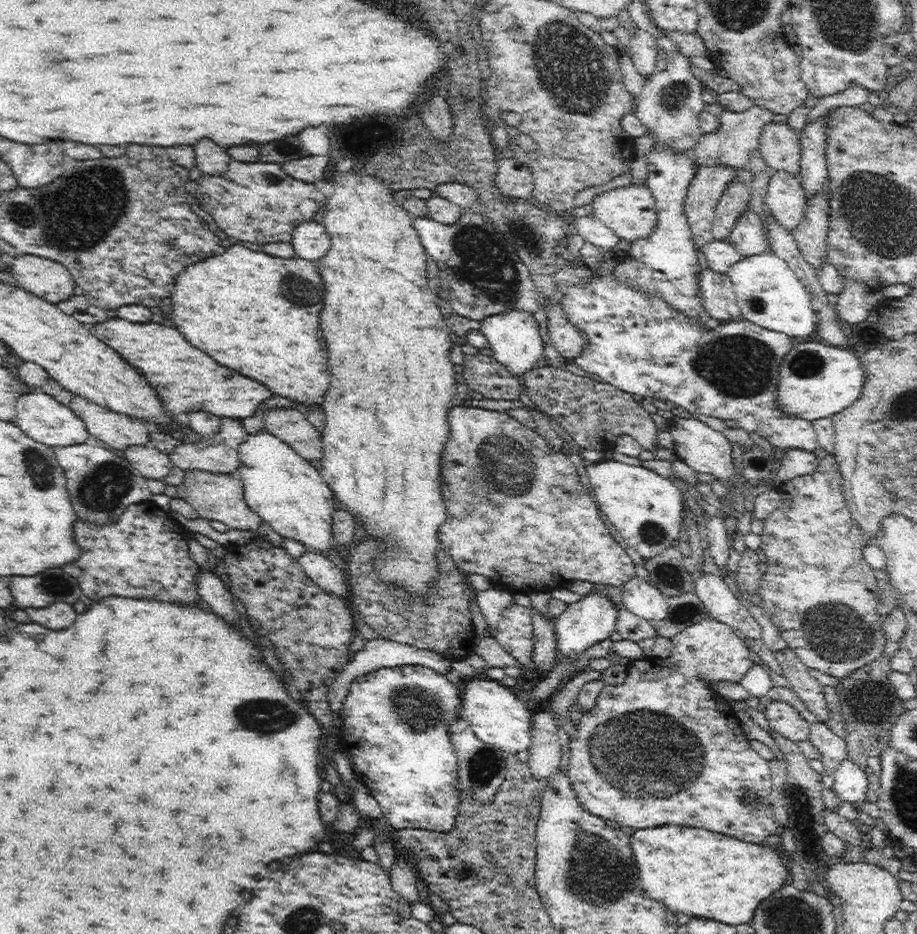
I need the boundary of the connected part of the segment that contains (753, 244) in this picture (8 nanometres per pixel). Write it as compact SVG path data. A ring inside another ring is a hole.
M746 206L738 214L730 230L730 242L738 247L745 256L765 252L768 249L767 236L763 233L764 224L760 217Z

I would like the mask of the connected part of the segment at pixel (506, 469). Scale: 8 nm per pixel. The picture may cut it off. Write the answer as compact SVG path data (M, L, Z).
M450 407L446 428L438 467L445 516L435 534L464 574L482 574L500 590L528 595L570 588L573 580L621 588L635 575L635 564L605 528L596 499L584 490L574 462L548 448L542 435L504 412L477 407Z

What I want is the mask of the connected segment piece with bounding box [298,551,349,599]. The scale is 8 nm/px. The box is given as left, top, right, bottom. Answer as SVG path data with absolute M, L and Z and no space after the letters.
M306 551L298 561L308 579L314 582L318 590L336 599L348 596L346 595L349 592L346 572L336 567L327 555Z

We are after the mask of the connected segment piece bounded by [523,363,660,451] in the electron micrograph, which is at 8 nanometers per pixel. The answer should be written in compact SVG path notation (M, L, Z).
M554 363L534 367L523 379L532 406L556 420L582 449L607 450L614 446L616 436L620 435L630 435L643 449L655 451L660 448L658 428L633 393L615 388L606 381L598 382L598 379L587 375L579 376Z

